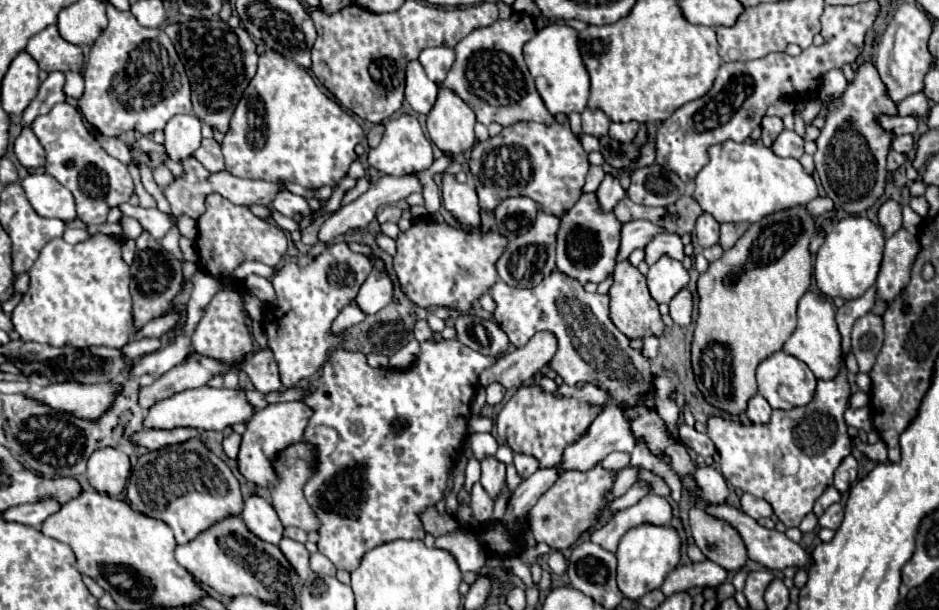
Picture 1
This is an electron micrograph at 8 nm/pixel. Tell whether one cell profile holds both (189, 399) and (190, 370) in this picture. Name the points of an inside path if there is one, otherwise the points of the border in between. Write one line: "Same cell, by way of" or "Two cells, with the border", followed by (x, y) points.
Two cells, with the border (146, 412), (158, 400), (171, 398), (174, 394), (184, 390), (201, 388), (207, 385)

